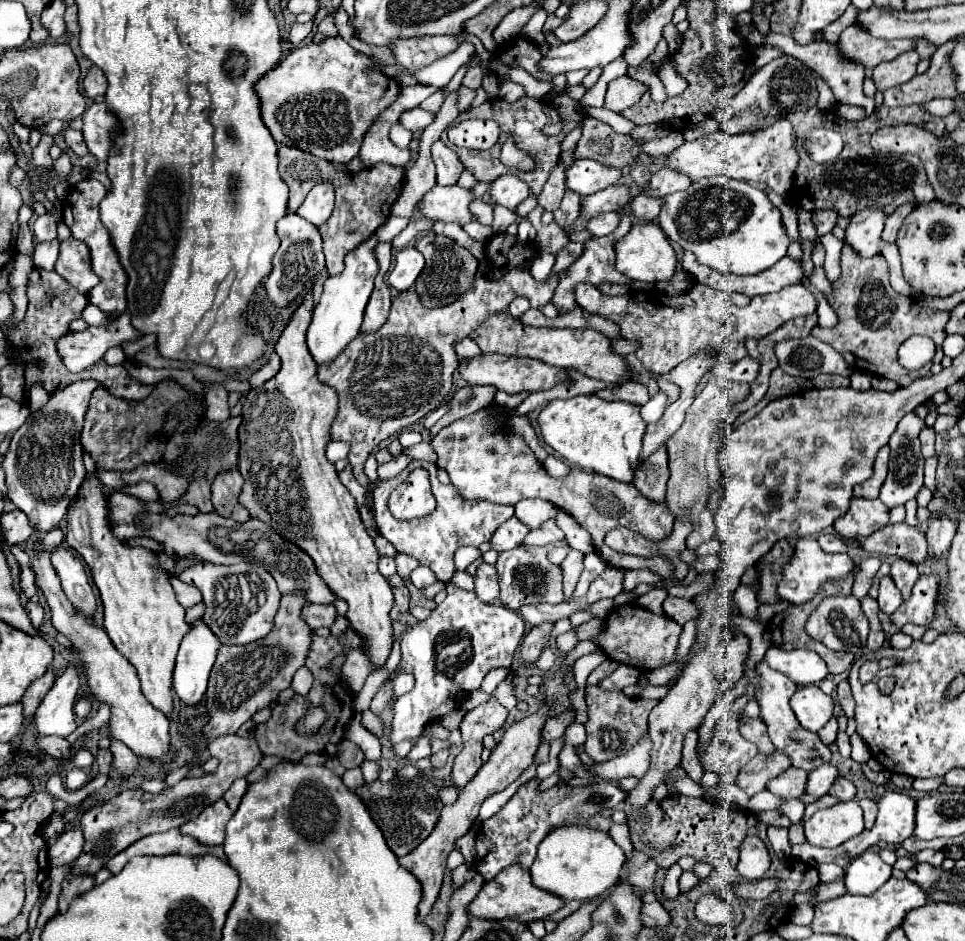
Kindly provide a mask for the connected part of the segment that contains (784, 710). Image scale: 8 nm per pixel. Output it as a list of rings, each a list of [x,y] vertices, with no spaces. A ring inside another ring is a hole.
[[[761,662],[761,698],[759,698],[759,706],[761,706],[761,718],[769,728],[769,738],[775,744],[777,750],[785,752],[791,758],[791,764],[795,768],[801,770],[815,770],[821,764],[831,760],[831,750],[827,744],[821,742],[821,738],[815,732],[805,730],[797,718],[793,716],[793,710],[789,706],[789,698],[797,692],[797,684],[787,678],[785,674],[779,674],[777,670],[771,670],[769,666],[765,666],[765,662]]]

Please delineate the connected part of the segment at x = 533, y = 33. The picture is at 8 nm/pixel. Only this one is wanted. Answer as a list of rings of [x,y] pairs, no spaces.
[[[539,9],[535,12],[527,24],[523,27],[521,35],[529,38],[536,45],[542,47],[546,44],[546,38],[542,32],[543,25],[547,19],[547,13],[543,9]]]

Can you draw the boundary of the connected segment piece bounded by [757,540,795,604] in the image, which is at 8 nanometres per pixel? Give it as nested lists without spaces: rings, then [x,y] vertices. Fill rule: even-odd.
[[[785,540],[785,542],[777,542],[777,546],[773,546],[773,550],[769,550],[769,554],[763,556],[761,566],[761,590],[757,594],[759,604],[779,604],[781,596],[777,594],[777,584],[781,582],[781,568],[785,568],[785,564],[791,560],[793,556],[793,546]]]

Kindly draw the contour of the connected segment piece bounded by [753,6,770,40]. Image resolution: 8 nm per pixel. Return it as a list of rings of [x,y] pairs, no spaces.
[[[753,6],[753,24],[757,26],[757,29],[760,31],[763,39],[765,40],[767,32],[770,30],[769,20],[763,16],[761,8],[757,8],[757,6]]]

